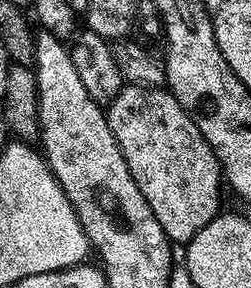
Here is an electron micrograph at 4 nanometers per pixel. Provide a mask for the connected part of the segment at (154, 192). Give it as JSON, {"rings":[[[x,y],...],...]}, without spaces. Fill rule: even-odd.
{"rings":[[[123,84],[122,90],[105,106],[106,122],[140,187],[140,195],[148,199],[156,223],[166,232],[171,243],[185,243],[217,217],[218,188],[223,188],[222,168],[208,147],[208,139],[200,135],[200,127],[180,107],[165,88],[149,89]]]}

